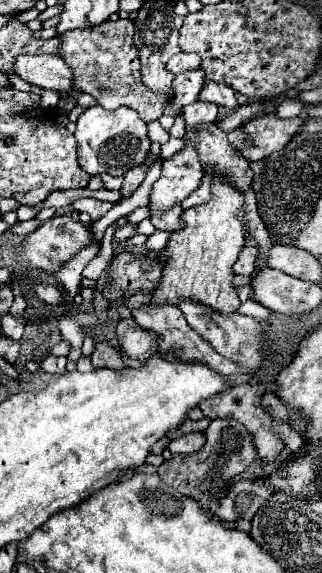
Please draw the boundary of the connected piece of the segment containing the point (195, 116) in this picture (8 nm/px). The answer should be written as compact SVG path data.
M194 102L184 108L184 118L186 118L186 136L184 136L184 148L196 144L196 126L216 122L218 116L218 106L216 104L206 104L206 102Z

